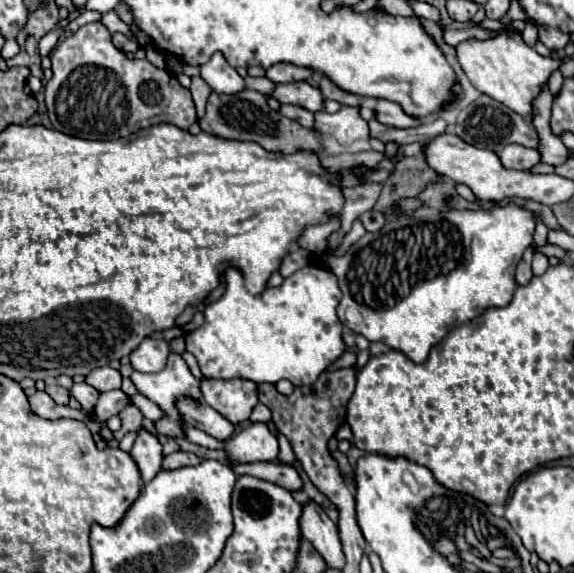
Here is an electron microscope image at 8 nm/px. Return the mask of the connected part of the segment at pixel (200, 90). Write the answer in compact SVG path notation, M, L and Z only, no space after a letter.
M196 76L191 77L189 90L196 106L198 120L200 120L205 115L206 102L212 89L200 76Z

